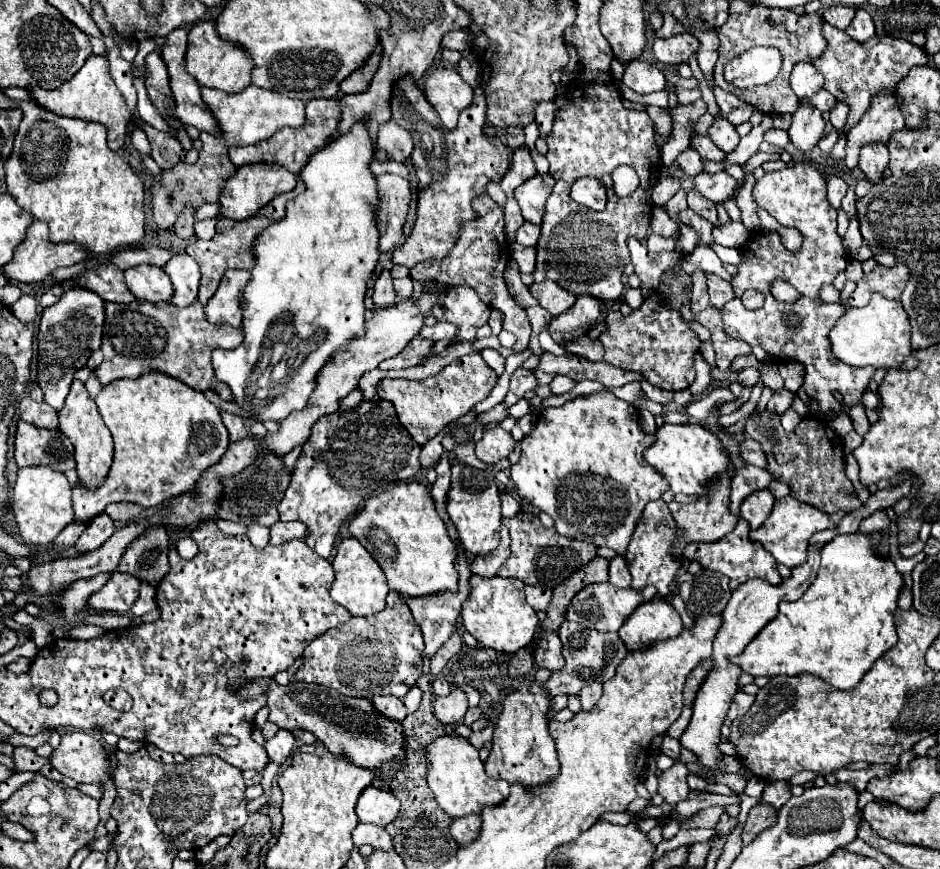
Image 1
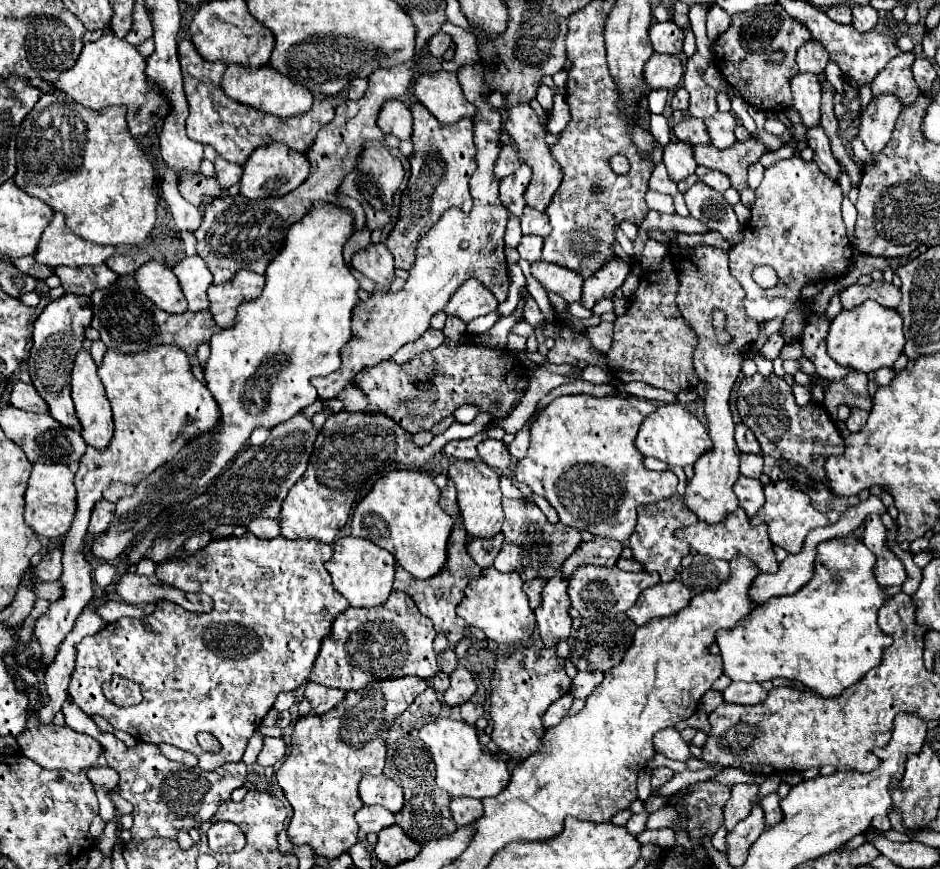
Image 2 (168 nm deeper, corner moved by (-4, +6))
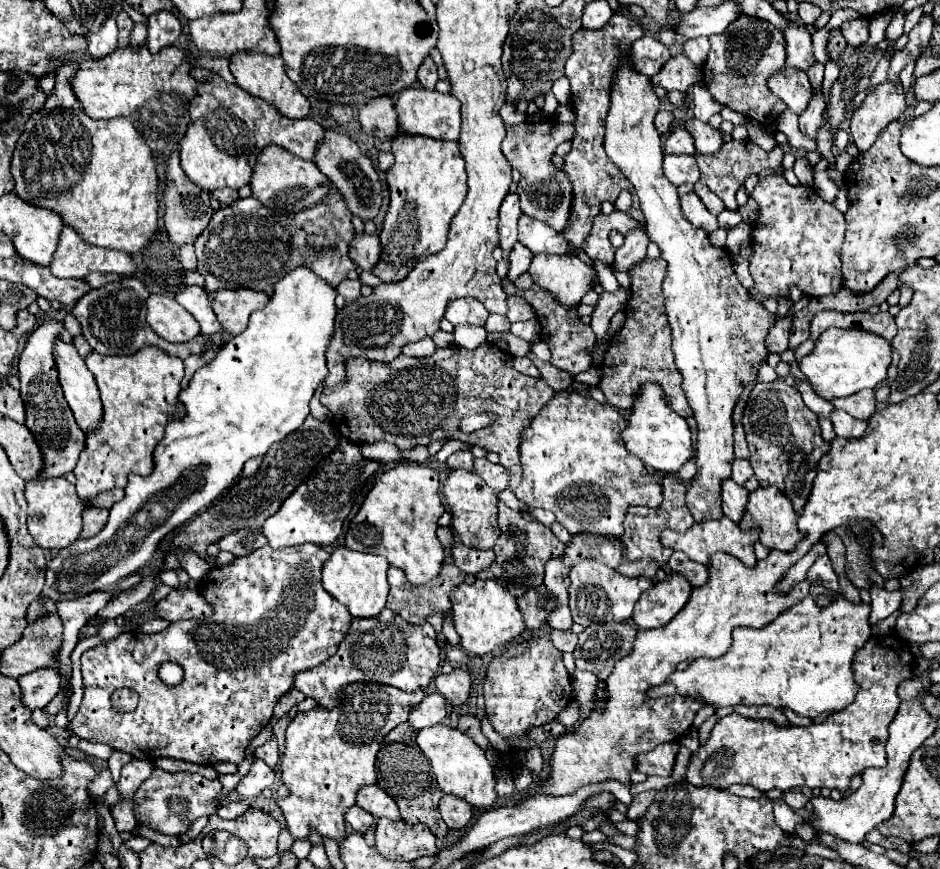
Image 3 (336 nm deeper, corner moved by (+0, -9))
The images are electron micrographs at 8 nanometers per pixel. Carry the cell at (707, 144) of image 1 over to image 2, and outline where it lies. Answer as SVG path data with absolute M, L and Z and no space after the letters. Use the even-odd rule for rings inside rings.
M690 117L690 119L684 119L680 121L676 127L674 127L674 133L680 141L684 143L690 143L690 145L710 145L710 137L708 137L708 131L706 131L706 125L702 119L696 119L696 117Z

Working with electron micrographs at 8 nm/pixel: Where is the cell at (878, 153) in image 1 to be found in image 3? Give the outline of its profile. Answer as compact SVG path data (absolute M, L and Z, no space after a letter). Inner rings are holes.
M882 82L866 96L850 118L850 134L858 150L868 150L878 134L906 110L906 92L900 82Z

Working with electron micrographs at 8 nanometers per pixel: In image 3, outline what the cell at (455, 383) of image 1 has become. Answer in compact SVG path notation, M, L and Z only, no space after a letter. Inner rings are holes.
M490 342L480 344L480 348L476 350L464 350L460 346L436 348L434 356L428 356L428 358L410 358L400 354L388 364L380 364L376 360L366 360L366 358L348 358L346 378L332 388L324 388L320 400L332 412L332 422L340 432L340 436L346 436L356 444L372 444L372 442L384 440L404 450L420 444L428 446L430 442L436 442L436 440L456 438L464 444L480 446L486 452L496 452L500 456L500 464L512 472L510 488L514 490L522 480L522 466L518 460L520 434L540 412L540 408L554 396L554 392L552 388L548 388L548 384L544 384L542 378L532 378L516 372L516 368L512 368L512 360L514 356L510 352L504 352ZM482 412L500 414L500 422L494 422L482 430L476 430L474 434L460 432L458 422L464 416L482 414Z

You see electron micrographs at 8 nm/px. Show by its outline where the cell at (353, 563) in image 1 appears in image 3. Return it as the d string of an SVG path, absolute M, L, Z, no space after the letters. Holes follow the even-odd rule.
M342 546L336 548L332 556L324 562L322 586L340 604L344 604L354 618L374 618L386 606L386 596L390 590L386 580L386 570L388 570L388 560L384 560L384 556L364 554Z

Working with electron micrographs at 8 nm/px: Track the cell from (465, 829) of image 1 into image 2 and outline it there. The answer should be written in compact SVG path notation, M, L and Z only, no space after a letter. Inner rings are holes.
M468 797L452 799L450 801L450 811L452 811L452 817L454 817L456 825L470 825L472 821L476 821L484 813L482 803L476 801L476 799L468 799Z

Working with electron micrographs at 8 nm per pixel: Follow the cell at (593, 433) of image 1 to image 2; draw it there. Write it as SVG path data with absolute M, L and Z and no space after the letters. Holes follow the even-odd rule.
M586 393L562 395L550 401L550 405L532 423L528 455L518 461L514 469L516 479L528 483L528 487L536 495L544 497L560 515L560 523L624 543L636 529L638 505L648 505L658 499L672 497L678 485L676 473L648 471L642 465L642 453L634 445L642 419L644 417L640 415L640 411L626 397L608 395L598 399Z

